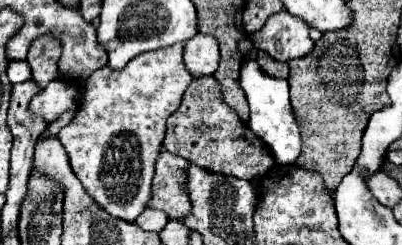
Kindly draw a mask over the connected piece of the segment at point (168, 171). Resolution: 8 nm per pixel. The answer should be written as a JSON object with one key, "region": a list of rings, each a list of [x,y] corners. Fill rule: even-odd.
{"region":[[[163,151],[155,163],[155,177],[153,177],[153,197],[149,207],[163,209],[169,219],[179,219],[189,213],[191,201],[185,191],[187,183],[187,161]]]}

